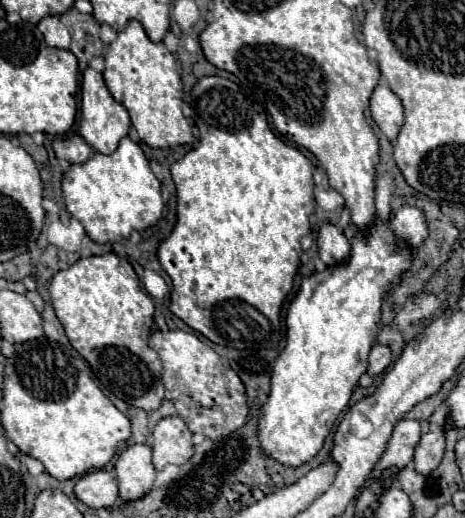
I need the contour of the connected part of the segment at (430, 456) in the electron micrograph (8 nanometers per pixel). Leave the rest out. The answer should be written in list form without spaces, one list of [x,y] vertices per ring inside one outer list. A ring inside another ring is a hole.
[[[435,422],[429,424],[429,432],[421,434],[421,440],[415,448],[415,458],[413,458],[413,468],[419,474],[431,474],[445,452],[445,432],[441,426],[437,426]]]

